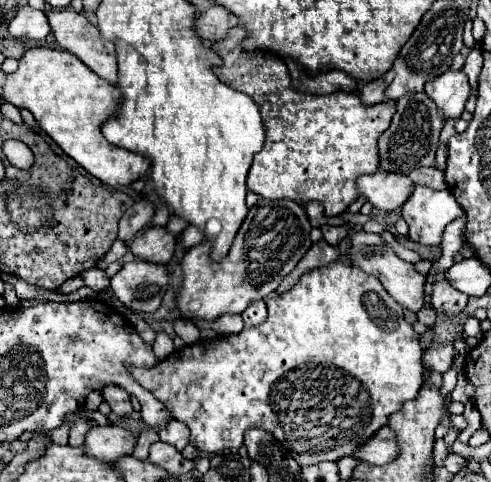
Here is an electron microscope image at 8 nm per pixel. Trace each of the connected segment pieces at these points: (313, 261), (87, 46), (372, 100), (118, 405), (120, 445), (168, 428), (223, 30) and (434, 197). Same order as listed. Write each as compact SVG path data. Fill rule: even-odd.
M318 240L318 242L304 254L304 258L298 262L298 266L282 280L282 284L278 286L276 294L284 294L288 288L292 288L292 286L300 280L300 276L302 276L304 272L308 272L308 270L312 270L312 268L320 268L320 266L324 266L324 264L328 264L328 262L338 260L338 258L340 258L340 250L338 250L336 246L330 246L326 240Z
M66 8L66 10L50 10L48 12L48 20L50 20L52 32L56 36L56 42L64 50L68 50L74 56L78 56L92 72L96 72L104 80L108 80L112 84L118 84L118 64L116 64L116 48L114 48L114 42L104 40L96 26L92 26L80 12L74 12L70 8Z
M376 78L376 80L370 80L368 84L362 86L360 98L364 104L378 104L384 100L384 90L386 90L386 80Z
M108 384L102 388L102 396L108 402L108 406L112 408L114 414L118 416L128 416L132 412L132 404L130 404L130 396L128 392L124 392L120 386Z
M94 426L86 434L84 450L88 456L106 460L106 462L116 462L122 456L132 456L136 448L136 436L130 430L124 430L120 426Z
M170 420L170 424L166 424L164 428L158 430L158 436L162 442L168 442L172 446L176 446L178 450L184 450L184 446L190 442L190 430L186 424L180 424L176 420Z
M212 6L196 18L196 32L202 40L218 42L228 36L228 30L238 26L238 18L224 6Z
M416 186L402 206L402 216L410 228L410 240L422 246L440 246L444 228L460 218L464 210L448 190L432 190Z

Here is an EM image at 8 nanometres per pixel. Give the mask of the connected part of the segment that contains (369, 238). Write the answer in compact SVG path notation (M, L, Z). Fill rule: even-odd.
M350 232L350 240L352 240L352 266L362 268L364 272L376 276L384 288L388 290L388 294L402 306L408 308L412 312L418 312L424 306L424 284L426 284L426 276L420 274L414 264L404 262L402 258L398 258L390 248L386 248L386 244L382 242L382 238L378 234L368 234L368 232Z

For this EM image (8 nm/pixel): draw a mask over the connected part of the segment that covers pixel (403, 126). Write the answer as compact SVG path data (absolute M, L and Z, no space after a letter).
M412 94L412 96L402 96L398 100L398 108L394 114L394 120L390 128L382 134L380 138L380 170L386 172L400 172L410 174L412 168L416 168L416 158L418 158L418 168L420 166L436 166L436 150L438 150L438 138L440 130L444 126L444 118L438 110L438 106L424 94Z

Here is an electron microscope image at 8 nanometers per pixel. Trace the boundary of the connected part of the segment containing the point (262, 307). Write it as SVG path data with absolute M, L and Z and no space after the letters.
M258 300L258 302L250 304L250 306L244 310L242 318L244 318L244 324L246 324L246 326L258 326L260 322L266 320L266 302L264 302L264 300Z

